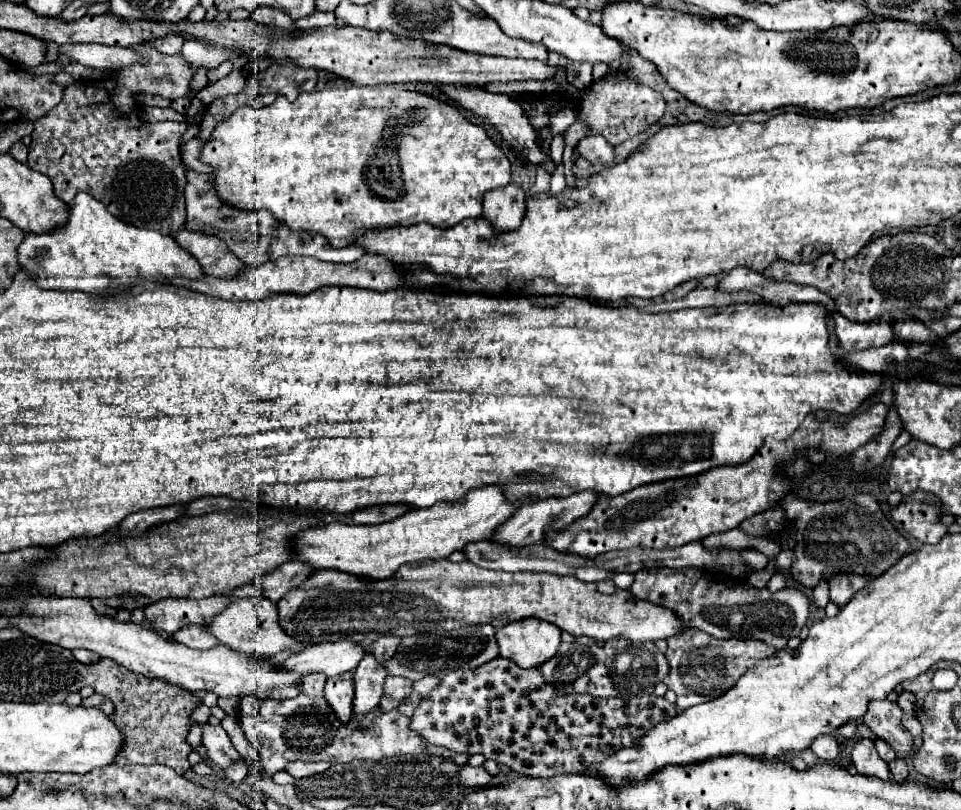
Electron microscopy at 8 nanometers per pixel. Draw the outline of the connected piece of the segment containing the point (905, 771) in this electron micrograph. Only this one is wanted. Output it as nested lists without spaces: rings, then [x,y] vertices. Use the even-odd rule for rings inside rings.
[[[893,760],[889,762],[889,770],[891,770],[891,780],[897,782],[897,784],[903,784],[909,776],[909,766],[901,760]]]

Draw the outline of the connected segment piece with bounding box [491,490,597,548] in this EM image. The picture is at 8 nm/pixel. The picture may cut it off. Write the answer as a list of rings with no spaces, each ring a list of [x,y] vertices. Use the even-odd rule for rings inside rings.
[[[585,490],[581,494],[571,494],[567,498],[547,498],[547,500],[533,502],[533,504],[525,502],[525,506],[521,506],[521,510],[517,510],[517,514],[513,514],[513,518],[509,518],[509,522],[505,522],[505,526],[501,526],[501,530],[497,530],[497,534],[491,540],[505,544],[505,546],[513,546],[513,548],[539,544],[539,542],[543,542],[545,526],[549,526],[549,524],[555,528],[569,526],[579,516],[589,514],[589,510],[593,508],[595,502],[597,502],[597,494],[591,490]]]

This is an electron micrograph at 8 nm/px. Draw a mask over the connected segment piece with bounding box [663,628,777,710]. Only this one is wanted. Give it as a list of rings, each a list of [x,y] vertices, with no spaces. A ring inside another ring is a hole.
[[[687,628],[681,638],[667,638],[665,658],[669,662],[669,674],[665,676],[665,686],[677,694],[677,710],[685,710],[693,704],[705,702],[705,690],[729,690],[745,670],[749,670],[757,660],[773,656],[777,650],[773,646],[765,646],[765,642],[757,640],[719,640],[695,628]]]

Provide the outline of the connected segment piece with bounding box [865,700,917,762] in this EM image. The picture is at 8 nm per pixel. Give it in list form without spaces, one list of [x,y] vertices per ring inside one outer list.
[[[875,700],[869,704],[865,714],[865,724],[877,734],[877,738],[889,742],[895,750],[895,758],[905,762],[913,760],[917,748],[913,746],[913,736],[901,726],[901,710],[889,700]]]

